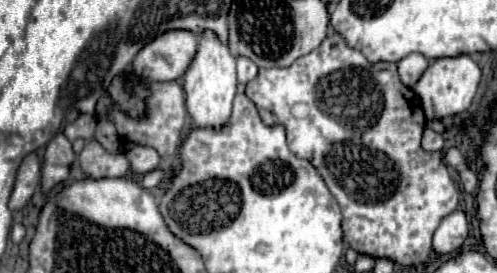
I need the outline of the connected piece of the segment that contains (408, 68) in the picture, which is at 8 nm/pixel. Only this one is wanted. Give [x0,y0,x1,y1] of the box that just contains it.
[398,54,428,88]

